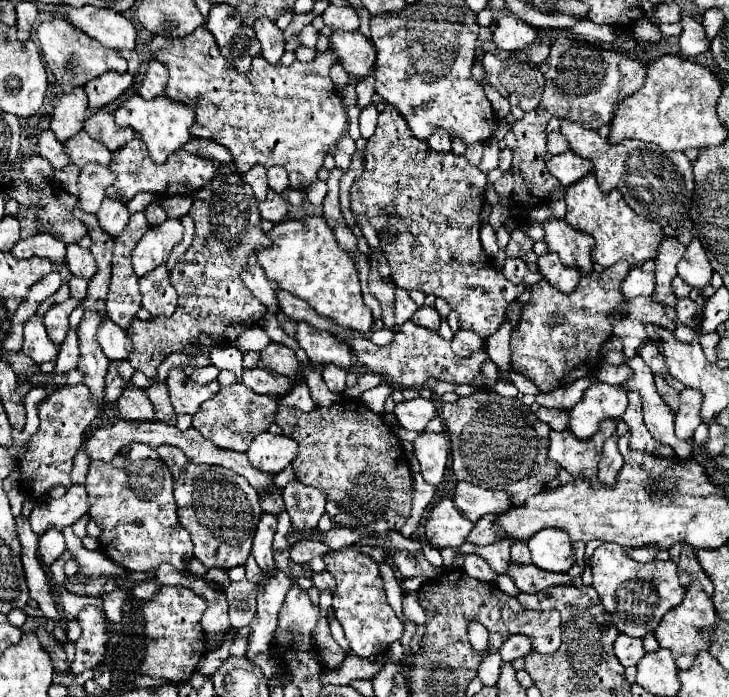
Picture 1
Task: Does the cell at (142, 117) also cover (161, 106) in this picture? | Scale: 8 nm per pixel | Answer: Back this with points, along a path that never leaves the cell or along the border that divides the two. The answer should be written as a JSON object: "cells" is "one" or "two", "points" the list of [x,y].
{"cells":"one","points":[[142,116]]}

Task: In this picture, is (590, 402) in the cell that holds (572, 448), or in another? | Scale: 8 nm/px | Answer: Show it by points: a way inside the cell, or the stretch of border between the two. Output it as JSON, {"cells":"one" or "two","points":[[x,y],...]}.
{"cells":"two","points":[[570,431],[573,432],[576,438],[587,440],[597,433],[600,426],[606,420],[612,419],[616,421]]}

